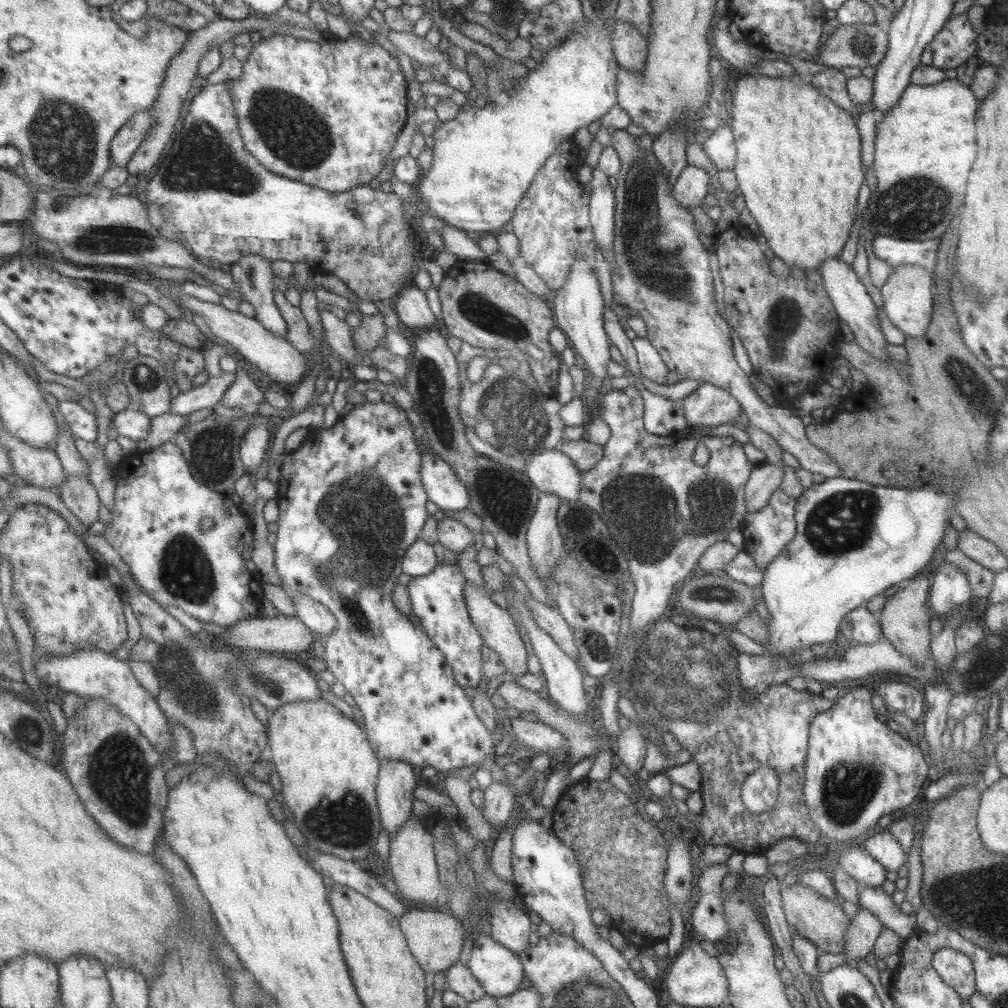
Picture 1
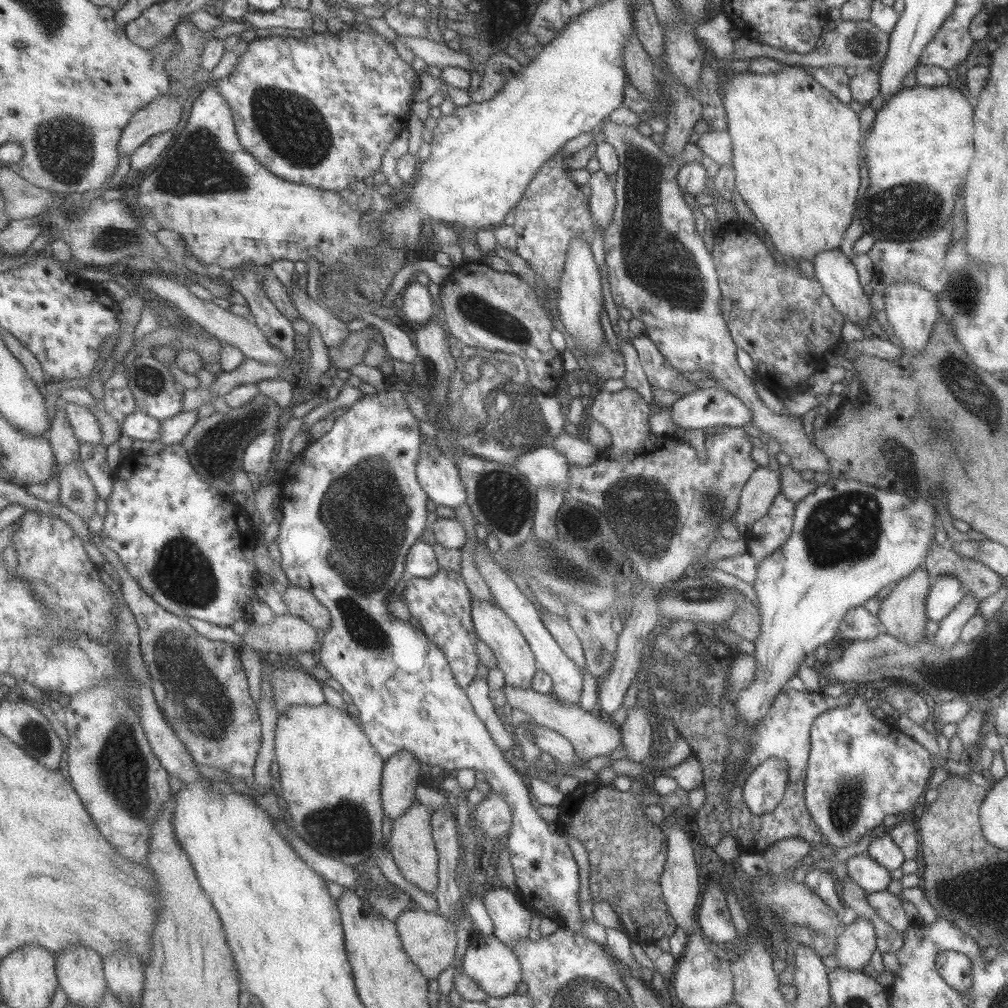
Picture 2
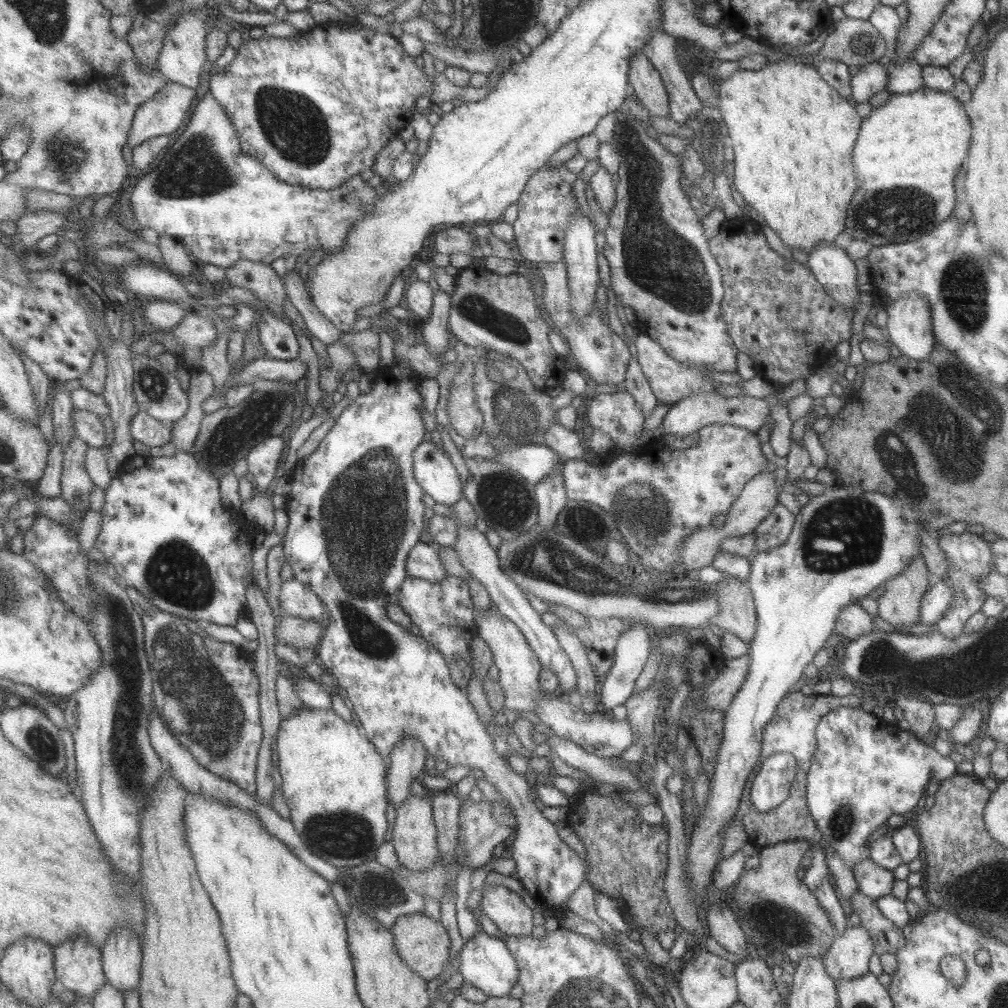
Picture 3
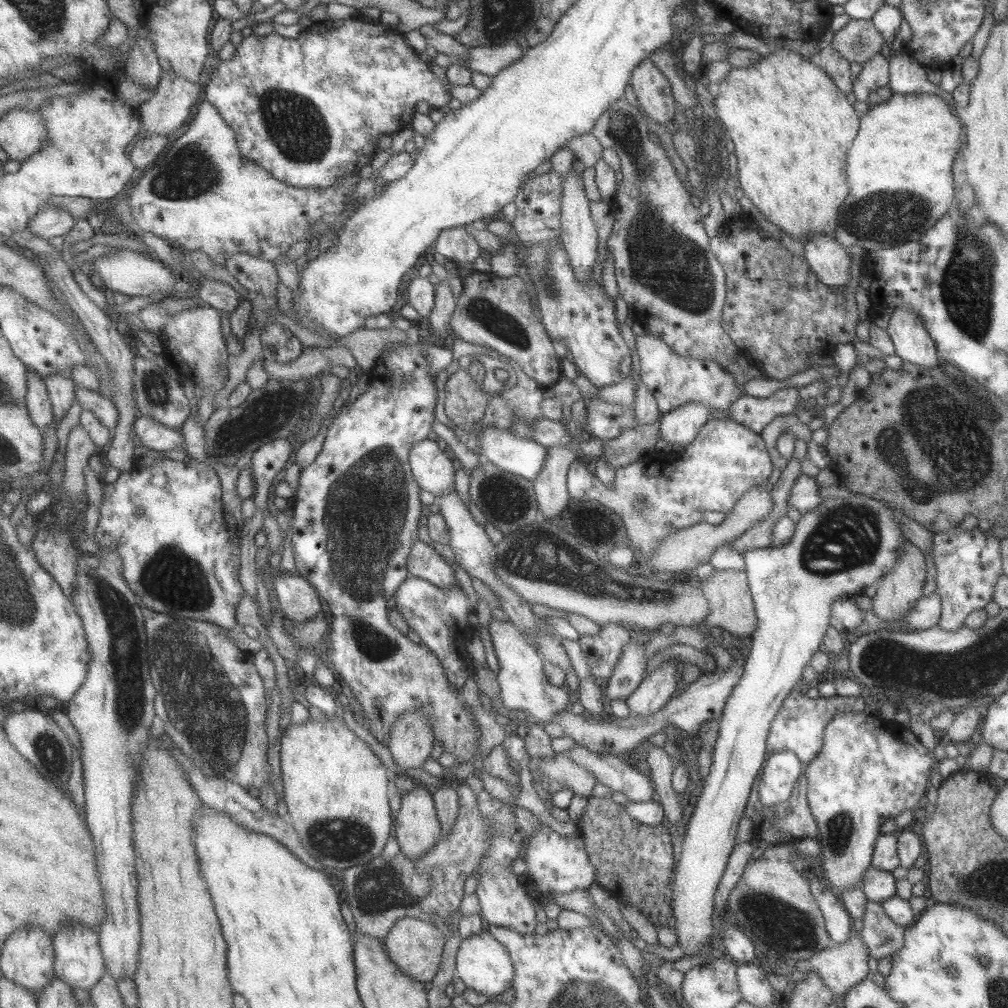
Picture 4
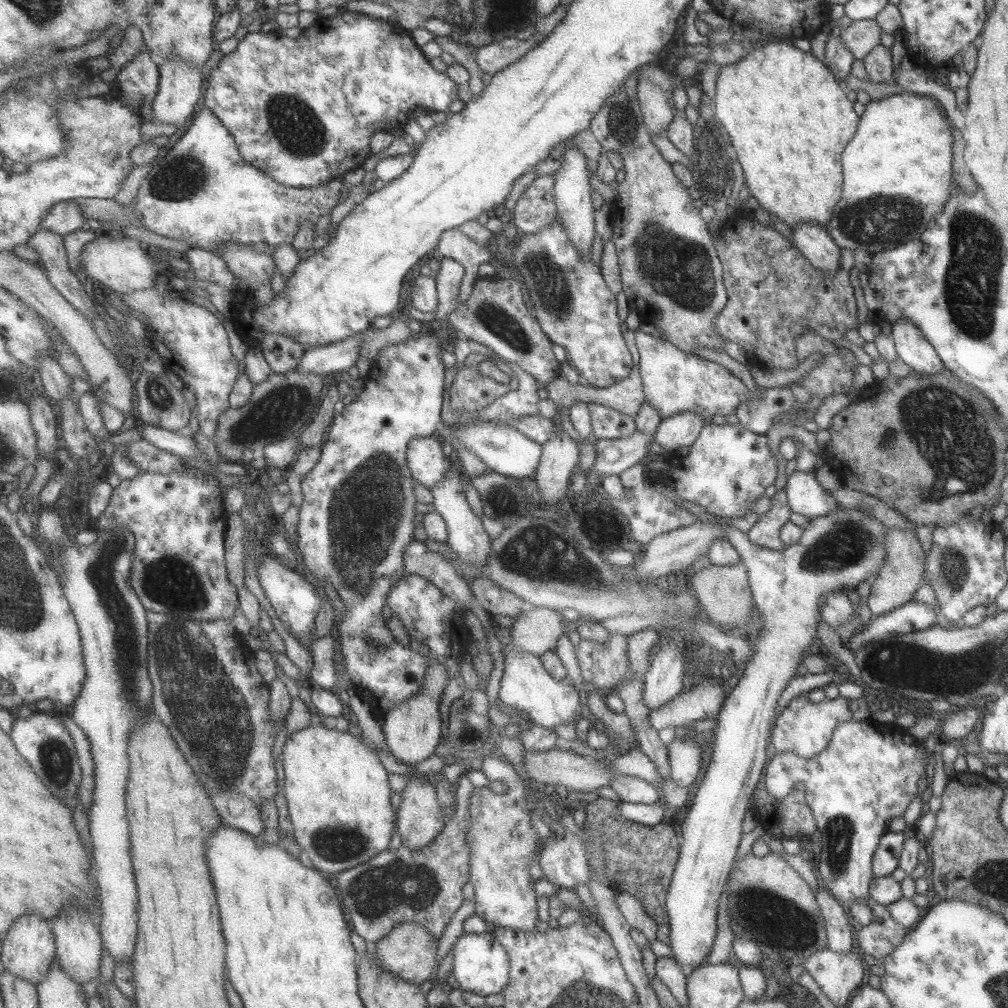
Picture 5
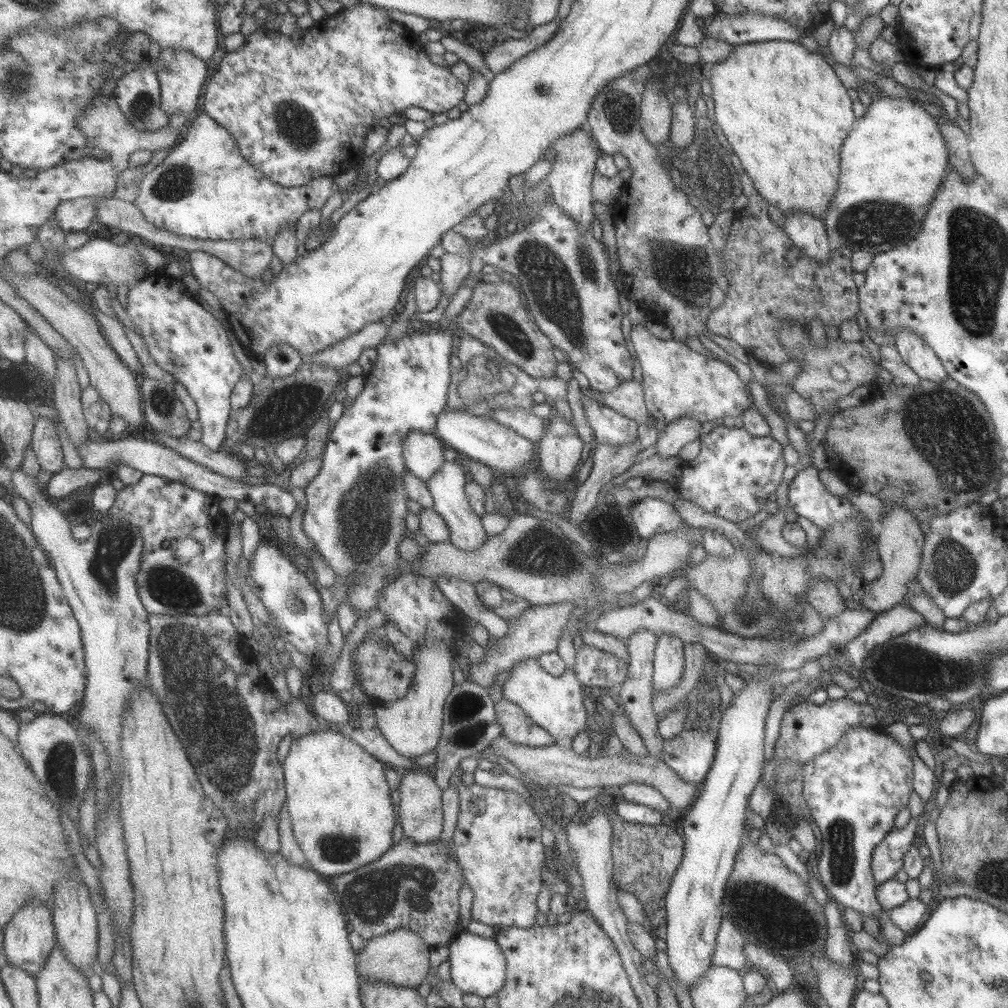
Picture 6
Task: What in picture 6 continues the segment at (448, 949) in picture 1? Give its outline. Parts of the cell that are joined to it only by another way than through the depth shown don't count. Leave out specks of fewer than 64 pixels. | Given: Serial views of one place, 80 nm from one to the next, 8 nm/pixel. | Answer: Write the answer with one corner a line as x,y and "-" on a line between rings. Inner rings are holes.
395,930
367,943
359,953
358,971
363,981
385,981
397,986
417,988
423,984
423,980
429,980
432,950
433,947
413,930

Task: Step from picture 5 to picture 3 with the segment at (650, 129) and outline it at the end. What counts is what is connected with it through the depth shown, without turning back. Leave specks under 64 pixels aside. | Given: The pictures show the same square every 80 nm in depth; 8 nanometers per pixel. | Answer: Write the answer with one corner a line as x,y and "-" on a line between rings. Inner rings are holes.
637,51
631,60
630,69
628,70
630,92
634,93
636,100
648,110
650,116
667,117
668,98
657,70
649,63
648,58
641,51

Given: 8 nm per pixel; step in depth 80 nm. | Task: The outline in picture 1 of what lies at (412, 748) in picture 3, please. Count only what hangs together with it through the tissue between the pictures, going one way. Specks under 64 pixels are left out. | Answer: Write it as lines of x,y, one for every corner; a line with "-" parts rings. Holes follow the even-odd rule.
384,761
378,778
377,798
380,803
382,826
390,838
413,816
417,774
413,764
403,761

